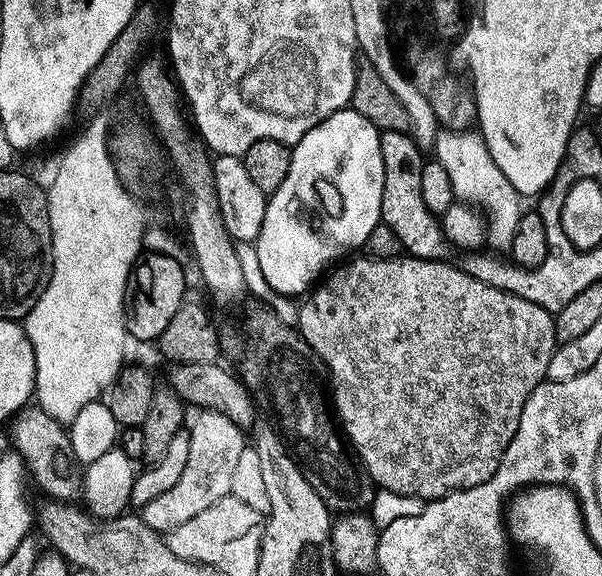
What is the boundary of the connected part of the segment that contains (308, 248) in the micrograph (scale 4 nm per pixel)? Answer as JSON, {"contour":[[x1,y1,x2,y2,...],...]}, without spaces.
{"contour":[[348,108,330,114,321,120,321,124,309,128,309,132,305,132,299,142,294,143,289,176,285,176,281,188,277,188,277,192,266,199,265,216,259,223,259,233,253,238,261,272,274,293,276,290,279,294,306,295,328,267,355,252,350,250,359,250,381,222,379,213,383,191,383,161,380,133,376,126,365,120,365,116]]}

